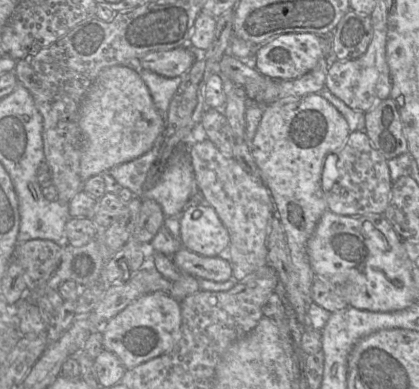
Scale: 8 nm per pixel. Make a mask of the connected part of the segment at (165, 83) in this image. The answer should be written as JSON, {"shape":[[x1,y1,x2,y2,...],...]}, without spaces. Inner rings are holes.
{"shape":[[139,59,129,60,129,65,127,67,131,67,140,74,142,80,149,89,156,109,166,122,168,106,182,82,182,75,172,78,161,76,150,70,143,69,139,64]]}

